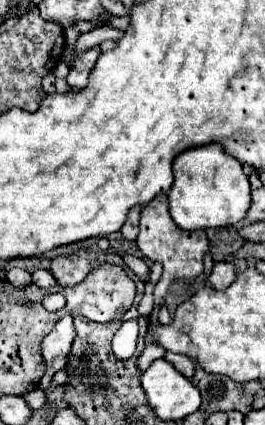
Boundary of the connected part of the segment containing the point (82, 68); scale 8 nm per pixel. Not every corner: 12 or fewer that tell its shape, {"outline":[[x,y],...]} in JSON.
{"outline":[[100,47],[88,49],[66,77],[74,89],[84,89],[100,55]]}

